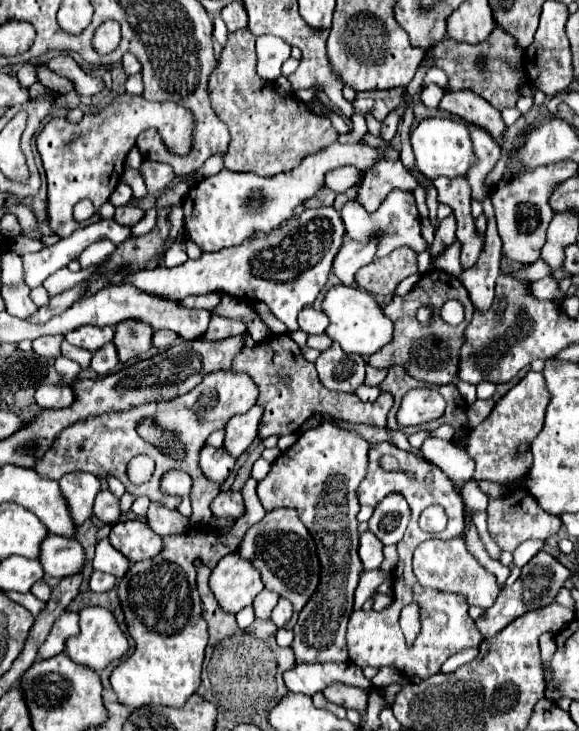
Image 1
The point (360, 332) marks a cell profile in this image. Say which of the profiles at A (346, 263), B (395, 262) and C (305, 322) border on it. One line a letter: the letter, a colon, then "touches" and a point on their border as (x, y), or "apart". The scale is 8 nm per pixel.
A: touches (348, 285)
B: touches (364, 290)
C: touches (328, 318)

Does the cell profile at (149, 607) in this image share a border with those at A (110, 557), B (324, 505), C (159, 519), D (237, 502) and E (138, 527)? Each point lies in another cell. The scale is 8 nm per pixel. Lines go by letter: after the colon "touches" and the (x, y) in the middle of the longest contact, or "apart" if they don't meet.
A: touches (126, 572)
B: touches (259, 498)
C: touches (177, 533)
D: touches (244, 504)
E: touches (151, 557)

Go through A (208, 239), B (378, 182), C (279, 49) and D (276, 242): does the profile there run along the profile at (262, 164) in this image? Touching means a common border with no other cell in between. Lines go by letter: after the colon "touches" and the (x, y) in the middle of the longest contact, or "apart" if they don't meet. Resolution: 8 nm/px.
A: touches (281, 172)
B: apart
C: touches (256, 61)
D: apart

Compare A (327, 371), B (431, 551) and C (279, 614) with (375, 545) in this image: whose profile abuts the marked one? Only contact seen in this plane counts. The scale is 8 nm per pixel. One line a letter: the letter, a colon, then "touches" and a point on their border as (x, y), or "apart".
A: apart
B: apart
C: apart

